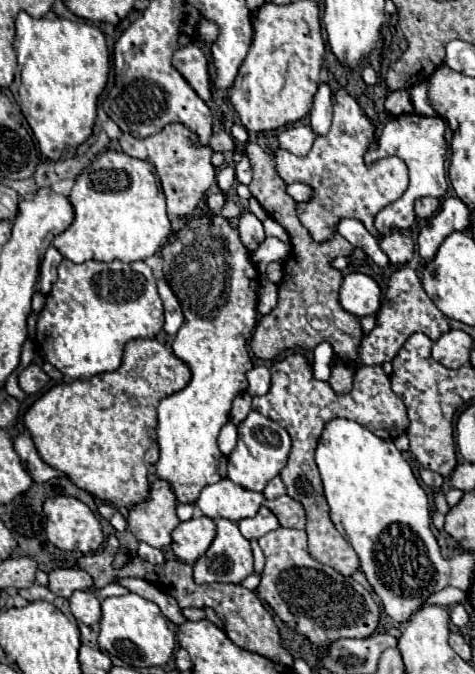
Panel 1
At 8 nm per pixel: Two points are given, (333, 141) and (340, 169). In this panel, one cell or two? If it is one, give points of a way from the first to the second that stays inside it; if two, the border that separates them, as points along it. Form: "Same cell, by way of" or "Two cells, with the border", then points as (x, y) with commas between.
Same cell, by way of (339, 154), (327, 160), (335, 166)

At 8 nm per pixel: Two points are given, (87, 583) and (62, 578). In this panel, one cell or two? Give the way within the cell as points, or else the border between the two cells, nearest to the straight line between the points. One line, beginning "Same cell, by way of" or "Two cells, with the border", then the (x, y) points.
Same cell, by way of (75, 577)

